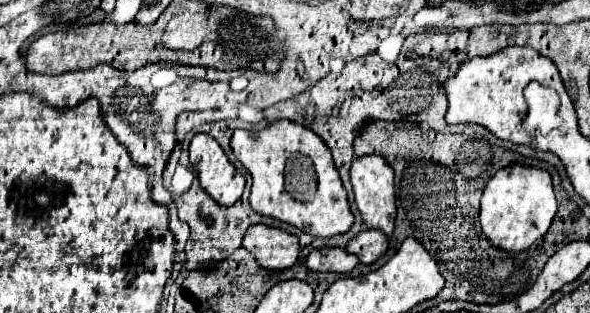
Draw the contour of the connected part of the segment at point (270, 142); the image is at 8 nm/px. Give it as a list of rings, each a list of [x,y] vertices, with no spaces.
[[[278,119],[260,131],[236,129],[230,147],[252,175],[250,205],[256,213],[290,223],[318,237],[340,235],[352,227],[354,215],[350,213],[348,195],[340,185],[330,149],[314,131],[300,123]]]

